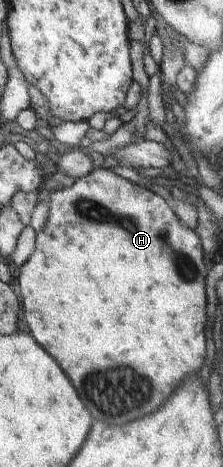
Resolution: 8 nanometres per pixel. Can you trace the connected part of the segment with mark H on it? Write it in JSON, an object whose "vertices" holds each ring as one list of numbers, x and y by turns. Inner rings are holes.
{"vertices":[[111,168,95,169,93,174,76,179,71,187,52,191,49,196,50,214,48,214,46,228,36,233,35,250,20,266,18,284,22,295,23,316,38,344,46,348,46,352,50,352,57,361,60,360,66,376,74,380,74,386,82,396,82,402,86,404,86,408,90,408,90,412,94,412,94,418,110,426,122,426,126,422,142,418,148,412,154,412,172,394,178,382,188,374,196,374,196,370,204,362,206,342,204,342,202,328,206,322,204,320,204,306,206,306,204,277,207,268,203,261,201,242,193,230,182,226,180,220,166,206,164,198,160,198,160,194,156,196,152,194,152,190,148,192,146,187,135,183,130,184,127,179,115,174],[116,376,120,376,120,384,126,384,126,392,118,390]]}

